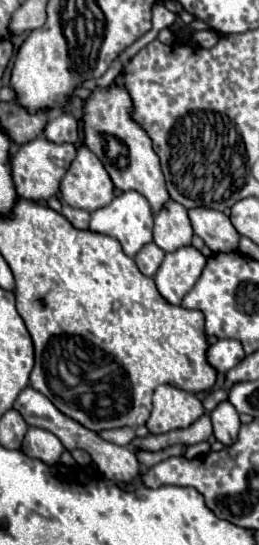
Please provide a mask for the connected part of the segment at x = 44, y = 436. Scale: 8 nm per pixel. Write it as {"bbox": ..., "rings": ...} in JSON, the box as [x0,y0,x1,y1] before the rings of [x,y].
{"bbox":[21,427,65,465],"rings":[[[29,427],[21,451],[25,451],[25,455],[29,455],[29,457],[41,459],[47,465],[53,465],[59,461],[65,447],[51,431],[45,431],[39,427]]]}

